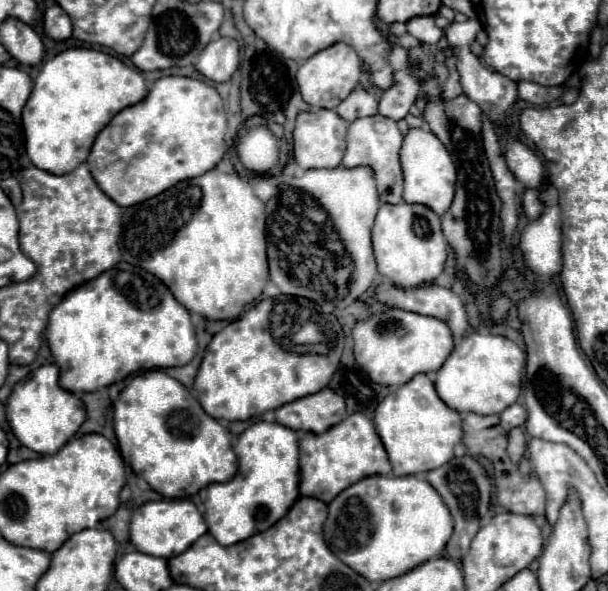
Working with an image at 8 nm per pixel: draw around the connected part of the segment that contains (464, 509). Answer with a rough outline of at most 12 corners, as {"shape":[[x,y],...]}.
{"shape":[[471,455],[425,479],[451,511],[447,543],[461,561],[487,515],[491,479]]}

